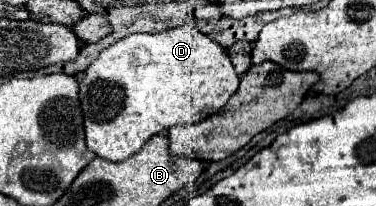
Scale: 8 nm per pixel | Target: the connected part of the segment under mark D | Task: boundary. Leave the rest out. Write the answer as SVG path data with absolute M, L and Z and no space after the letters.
M179 26L157 34L133 34L101 50L99 58L81 74L79 102L87 148L109 162L121 162L141 150L141 146L161 130L175 124L197 124L219 112L231 94L239 88L239 76L233 70L229 54L195 26Z

